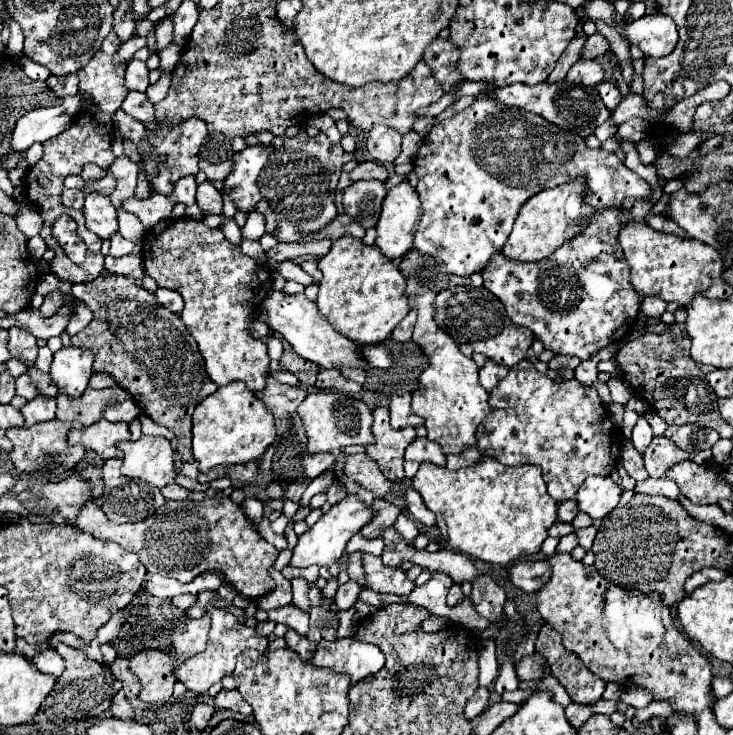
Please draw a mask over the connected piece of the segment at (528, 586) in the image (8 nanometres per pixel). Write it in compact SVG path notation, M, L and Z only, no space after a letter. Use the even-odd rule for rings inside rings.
M519 561L511 567L509 579L523 591L537 591L549 581L549 575L551 571L547 561Z

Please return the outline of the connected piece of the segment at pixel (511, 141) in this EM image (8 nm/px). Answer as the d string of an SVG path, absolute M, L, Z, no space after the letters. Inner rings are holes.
M479 95L467 109L435 125L423 139L413 167L419 177L417 193L423 205L413 249L421 255L435 257L441 267L445 267L445 273L453 275L473 275L483 271L491 255L503 249L521 205L543 189L551 189L565 181L583 177L587 181L584 201L595 209L617 207L625 197L645 199L651 195L649 183L627 169L615 157L615 153L589 149L585 139L577 133L561 129L539 115L525 113L515 107L505 107L495 99L485 99L485 95Z

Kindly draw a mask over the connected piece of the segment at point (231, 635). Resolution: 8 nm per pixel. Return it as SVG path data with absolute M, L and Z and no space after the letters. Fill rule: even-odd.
M209 609L209 617L211 617L211 629L209 629L209 643L207 643L207 649L203 653L197 653L195 657L183 661L177 669L175 669L175 675L181 683L185 683L187 689L195 691L195 693L205 693L213 683L221 681L225 675L233 673L235 669L235 657L251 647L251 649L257 649L257 651L265 651L267 649L267 639L265 637L259 637L253 629L241 625L237 621L237 617L225 609Z

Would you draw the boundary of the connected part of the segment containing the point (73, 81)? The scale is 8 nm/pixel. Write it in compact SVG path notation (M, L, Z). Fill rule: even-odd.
M55 75L53 77L49 77L47 79L47 85L51 87L51 91L55 93L55 95L59 95L59 97L69 97L69 95L77 95L77 91L79 91L79 79L77 79L77 75L67 75L67 77L61 77L61 79L57 79Z

